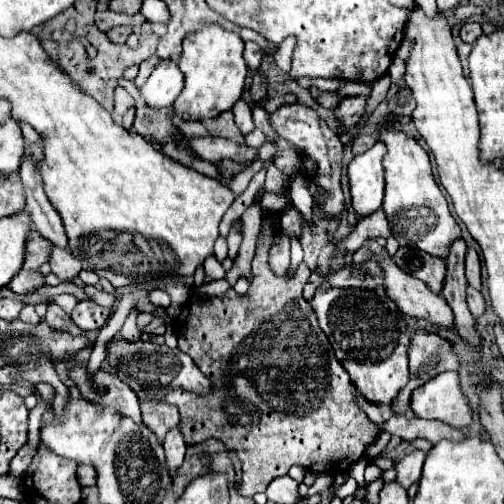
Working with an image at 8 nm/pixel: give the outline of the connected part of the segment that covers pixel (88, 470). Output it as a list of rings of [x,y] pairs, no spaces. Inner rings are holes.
[[[79,466],[77,468],[77,482],[81,482],[83,486],[95,486],[95,482],[97,482],[95,470],[91,466]]]

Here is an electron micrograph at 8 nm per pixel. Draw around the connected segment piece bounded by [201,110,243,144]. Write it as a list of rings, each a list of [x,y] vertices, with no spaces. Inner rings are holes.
[[[221,112],[221,116],[215,116],[215,118],[209,118],[209,120],[203,120],[201,122],[209,134],[213,136],[223,136],[223,138],[229,138],[233,142],[243,142],[243,134],[239,132],[239,128],[235,126],[233,122],[233,112]]]

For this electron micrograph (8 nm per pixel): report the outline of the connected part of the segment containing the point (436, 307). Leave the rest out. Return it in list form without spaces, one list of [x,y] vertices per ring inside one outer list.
[[[377,256],[377,262],[383,270],[385,292],[403,314],[429,318],[441,326],[453,326],[453,312],[441,294],[433,294],[425,282],[397,268],[391,256]]]

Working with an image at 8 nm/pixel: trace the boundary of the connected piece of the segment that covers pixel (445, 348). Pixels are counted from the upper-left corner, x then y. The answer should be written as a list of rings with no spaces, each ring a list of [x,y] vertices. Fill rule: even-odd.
[[[411,340],[411,350],[409,350],[409,382],[405,388],[401,388],[401,392],[397,394],[397,398],[391,404],[393,414],[403,414],[409,408],[411,402],[411,392],[415,388],[419,388],[421,384],[429,382],[435,374],[447,372],[447,370],[459,370],[459,356],[453,352],[453,346],[449,340]]]

